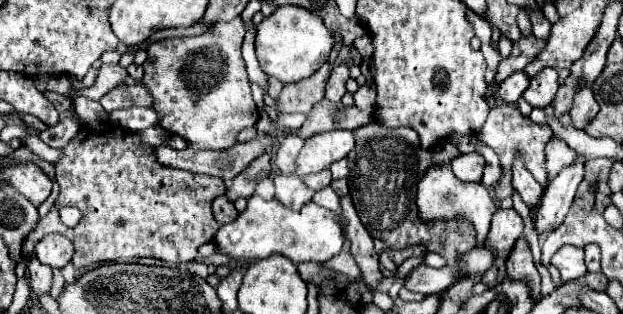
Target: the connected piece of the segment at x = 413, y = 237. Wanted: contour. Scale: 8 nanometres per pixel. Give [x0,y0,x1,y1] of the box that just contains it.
[348,123,478,267]

